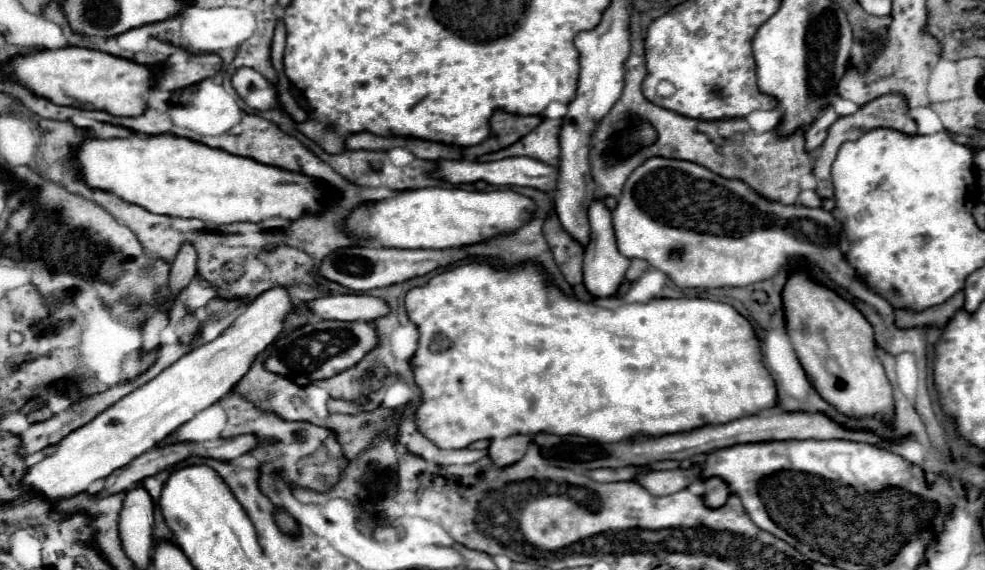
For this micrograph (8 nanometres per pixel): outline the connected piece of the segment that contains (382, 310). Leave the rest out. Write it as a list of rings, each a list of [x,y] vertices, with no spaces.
[[[327,295],[309,303],[319,319],[331,321],[377,321],[389,315],[389,303],[373,295]]]

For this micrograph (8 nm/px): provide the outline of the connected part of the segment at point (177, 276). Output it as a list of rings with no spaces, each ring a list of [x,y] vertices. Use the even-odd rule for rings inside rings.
[[[183,243],[171,267],[171,293],[169,295],[177,295],[183,287],[187,287],[193,281],[195,273],[197,273],[197,251],[191,243]]]

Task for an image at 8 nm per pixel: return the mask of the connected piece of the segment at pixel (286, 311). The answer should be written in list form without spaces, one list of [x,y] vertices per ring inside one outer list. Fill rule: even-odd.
[[[273,287],[265,293],[261,293],[255,301],[251,301],[245,307],[245,311],[215,341],[205,343],[205,345],[193,349],[191,353],[183,355],[177,363],[167,367],[161,375],[157,375],[149,383],[137,387],[133,393],[125,395],[121,401],[117,401],[103,413],[99,413],[87,425],[71,431],[63,441],[59,441],[55,453],[43,457],[39,463],[29,467],[29,471],[23,477],[23,483],[29,483],[37,493],[41,493],[53,501],[67,499],[81,491],[87,491],[95,481],[109,477],[115,469],[125,467],[135,457],[157,447],[167,435],[177,431],[183,423],[191,421],[199,411],[211,407],[213,403],[223,399],[227,393],[231,393],[233,387],[247,375],[247,371],[251,369],[257,355],[261,355],[283,333],[283,323],[291,313],[293,313],[293,301],[285,287]]]

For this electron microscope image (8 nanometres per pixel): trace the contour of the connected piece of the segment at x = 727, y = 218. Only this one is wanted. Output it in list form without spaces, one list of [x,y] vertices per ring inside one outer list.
[[[649,157],[643,165],[639,165],[627,179],[625,187],[623,187],[623,195],[617,203],[617,209],[613,209],[613,229],[615,229],[615,237],[617,237],[617,231],[619,231],[619,251],[621,255],[633,259],[645,259],[649,265],[653,265],[655,269],[661,269],[663,273],[667,273],[671,277],[671,281],[677,285],[677,287],[705,287],[705,289],[711,289],[711,287],[745,287],[745,285],[751,285],[751,283],[757,283],[757,281],[763,281],[763,279],[771,279],[779,267],[787,265],[787,261],[793,261],[793,263],[809,263],[813,269],[817,271],[825,271],[829,275],[831,281],[835,281],[839,287],[845,287],[849,289],[855,297],[863,297],[865,303],[869,303],[871,307],[875,307],[881,315],[889,317],[893,315],[893,307],[891,303],[881,297],[879,293],[875,293],[873,289],[867,287],[867,283],[857,275],[857,271],[853,269],[853,265],[847,261],[847,257],[843,255],[843,251],[839,249],[839,233],[843,231],[843,225],[825,209],[809,209],[809,207],[803,207],[803,205],[775,205],[775,203],[769,203],[769,201],[763,201],[763,197],[759,197],[753,189],[749,189],[745,183],[741,181],[729,181],[729,179],[723,179],[719,177],[717,173],[711,173],[709,169],[703,169],[701,165],[695,165],[691,161],[683,161],[683,159],[665,159],[665,157]]]

